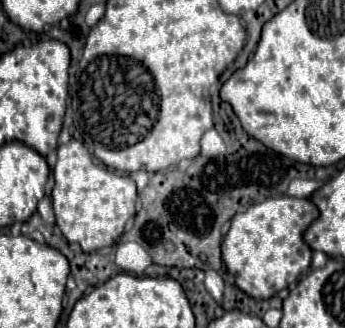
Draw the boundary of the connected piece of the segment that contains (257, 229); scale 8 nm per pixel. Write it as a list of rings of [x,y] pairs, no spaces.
[[[288,195],[268,197],[268,199],[248,207],[246,211],[236,213],[232,217],[230,229],[222,241],[222,261],[226,263],[228,273],[234,275],[236,285],[254,299],[270,299],[280,289],[286,289],[290,283],[296,283],[296,279],[300,279],[300,275],[310,269],[312,251],[304,243],[302,233],[306,231],[308,223],[312,223],[312,219],[316,219],[316,215],[318,215],[316,205],[310,199],[296,199],[296,197],[288,197]]]

